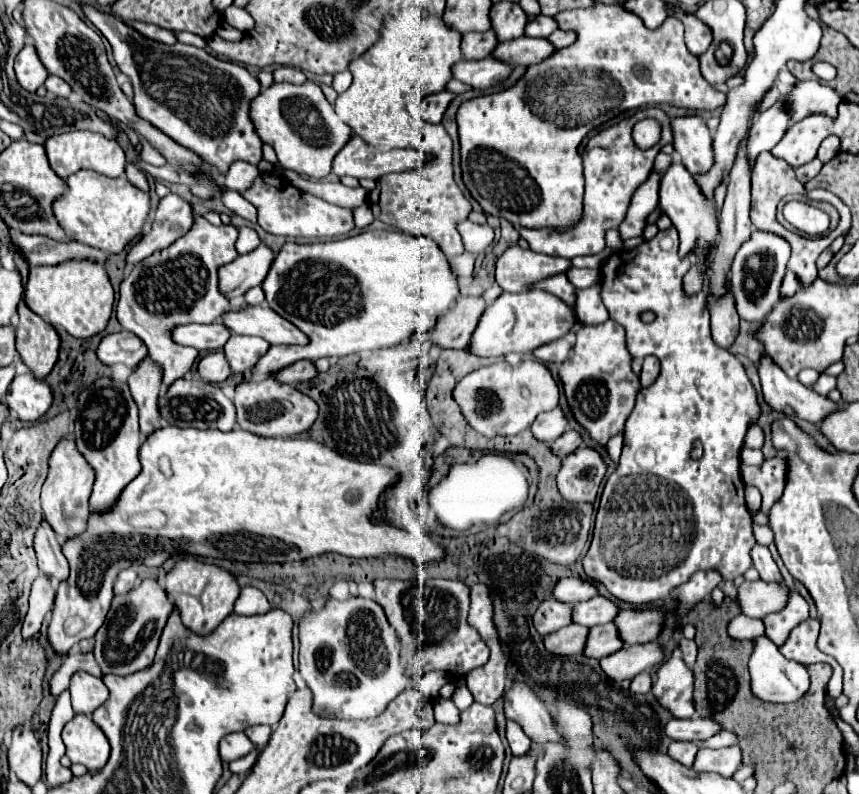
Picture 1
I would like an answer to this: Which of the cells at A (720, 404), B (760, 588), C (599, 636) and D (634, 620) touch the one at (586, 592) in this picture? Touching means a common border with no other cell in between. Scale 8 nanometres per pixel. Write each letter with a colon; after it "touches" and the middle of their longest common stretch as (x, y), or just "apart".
A: touches (590, 581)
B: apart
C: apart
D: apart

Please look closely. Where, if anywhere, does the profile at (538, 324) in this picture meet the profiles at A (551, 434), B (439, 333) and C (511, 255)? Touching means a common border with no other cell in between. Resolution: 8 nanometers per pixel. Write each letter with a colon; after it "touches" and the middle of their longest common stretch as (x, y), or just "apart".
A: apart
B: touches (475, 327)
C: touches (519, 292)

